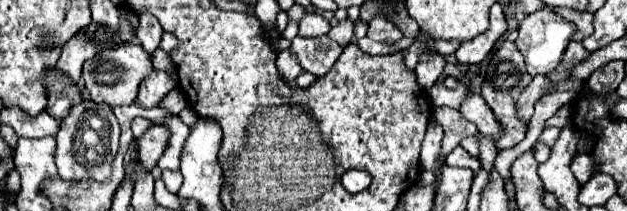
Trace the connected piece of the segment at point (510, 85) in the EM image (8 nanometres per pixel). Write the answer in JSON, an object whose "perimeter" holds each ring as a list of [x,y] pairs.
{"perimeter":[[[504,41],[492,55],[490,59],[490,65],[486,69],[486,79],[482,83],[482,97],[484,101],[488,103],[488,107],[494,111],[494,117],[498,117],[498,123],[502,127],[502,135],[500,139],[496,139],[496,149],[502,151],[502,149],[510,149],[514,145],[518,145],[524,135],[526,135],[526,125],[516,117],[516,99],[520,97],[522,89],[532,81],[532,77],[526,73],[526,67],[524,67],[524,59],[522,55],[518,53],[516,45],[512,41]]]}

